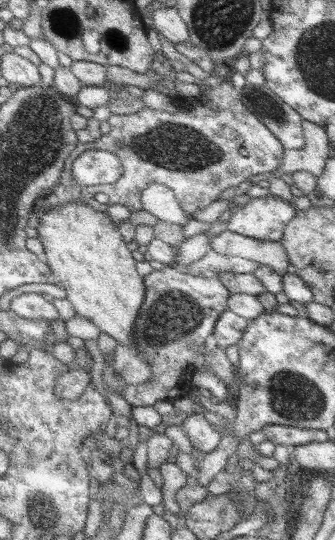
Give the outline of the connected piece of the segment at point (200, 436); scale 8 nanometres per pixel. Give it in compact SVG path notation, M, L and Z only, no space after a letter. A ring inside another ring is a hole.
M195 412L185 419L181 425L191 443L196 445L202 453L207 453L217 449L222 439L222 430L214 425L203 416Z

